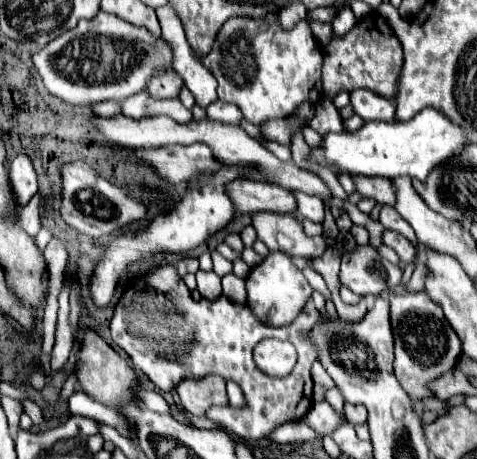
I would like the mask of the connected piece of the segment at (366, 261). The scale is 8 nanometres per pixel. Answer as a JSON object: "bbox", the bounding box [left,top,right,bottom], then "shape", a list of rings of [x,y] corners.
{"bbox":[339,245,401,297],"shape":[[[365,245],[343,255],[339,279],[359,297],[377,297],[401,283],[401,267],[385,261],[371,245]]]}

